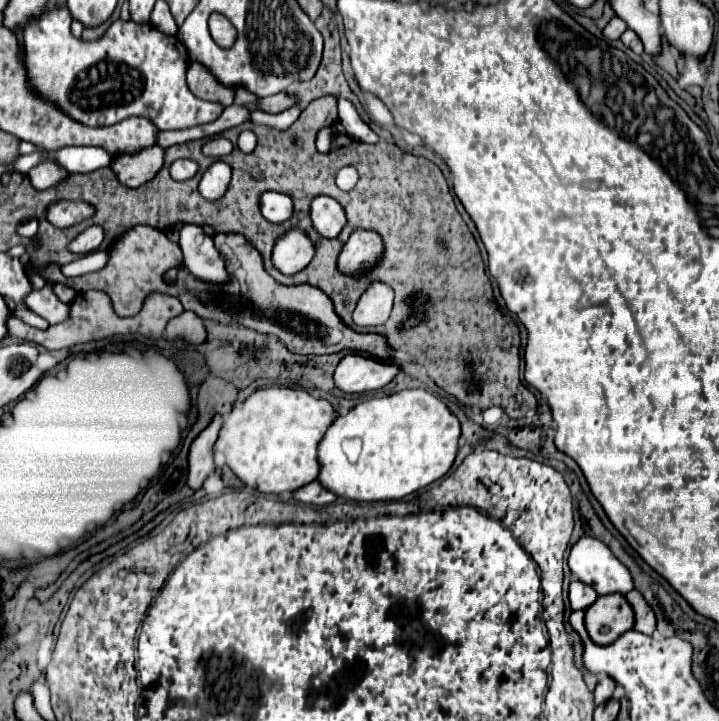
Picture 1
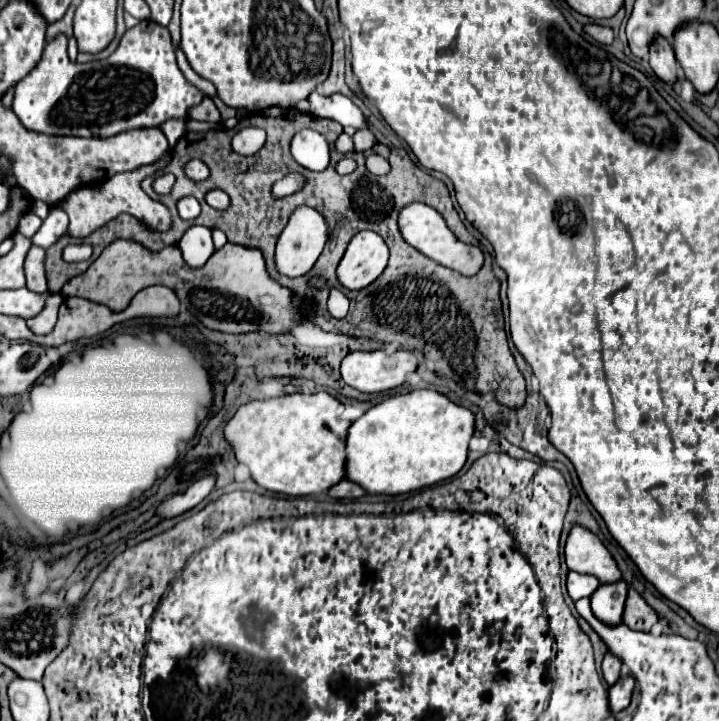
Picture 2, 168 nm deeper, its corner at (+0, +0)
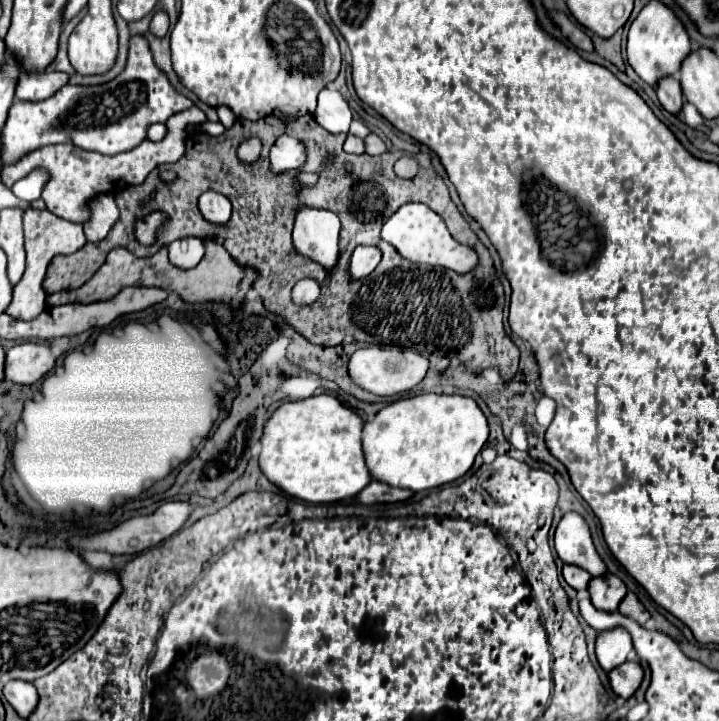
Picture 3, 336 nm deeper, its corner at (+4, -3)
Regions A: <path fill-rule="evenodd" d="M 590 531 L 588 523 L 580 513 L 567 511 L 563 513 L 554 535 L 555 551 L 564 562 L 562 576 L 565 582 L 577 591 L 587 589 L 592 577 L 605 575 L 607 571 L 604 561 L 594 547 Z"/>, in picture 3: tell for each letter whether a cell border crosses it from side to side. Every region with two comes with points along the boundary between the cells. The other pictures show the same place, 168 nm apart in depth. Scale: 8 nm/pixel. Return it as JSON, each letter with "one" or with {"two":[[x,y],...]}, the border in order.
{"A":{"two":[[564,565],[568,563],[579,565],[592,576]]}}

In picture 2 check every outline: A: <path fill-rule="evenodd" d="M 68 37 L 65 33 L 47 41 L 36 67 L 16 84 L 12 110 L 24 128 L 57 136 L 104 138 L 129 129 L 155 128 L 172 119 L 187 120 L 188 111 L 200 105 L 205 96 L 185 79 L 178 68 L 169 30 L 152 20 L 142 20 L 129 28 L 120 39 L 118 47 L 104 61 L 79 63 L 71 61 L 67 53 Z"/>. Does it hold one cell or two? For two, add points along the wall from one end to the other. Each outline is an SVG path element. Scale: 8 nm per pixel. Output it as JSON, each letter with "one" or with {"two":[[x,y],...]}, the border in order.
{"A":"one"}

